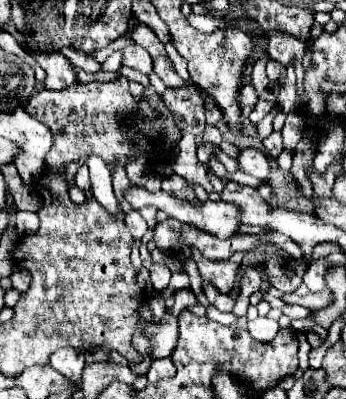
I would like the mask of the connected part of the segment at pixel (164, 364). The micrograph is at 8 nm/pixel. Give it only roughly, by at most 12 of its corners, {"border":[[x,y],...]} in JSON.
{"border":[[170,357],[153,360],[147,380],[155,383],[173,377],[175,367]]}

